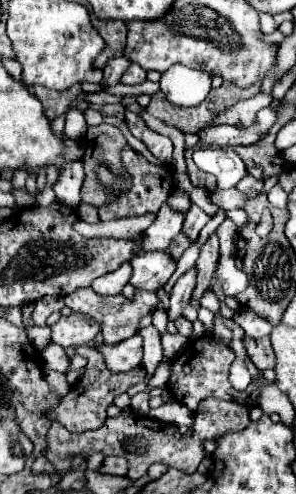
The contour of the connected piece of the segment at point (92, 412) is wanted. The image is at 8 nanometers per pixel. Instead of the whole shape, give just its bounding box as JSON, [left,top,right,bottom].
[48,345,146,433]

